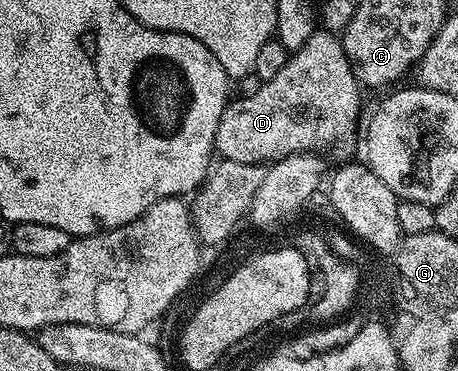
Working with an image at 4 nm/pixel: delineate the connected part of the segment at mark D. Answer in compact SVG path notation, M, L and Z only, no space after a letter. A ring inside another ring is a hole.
M316 29L301 48L289 54L282 69L270 81L261 82L257 87L257 91L250 92L245 99L233 98L225 107L216 134L220 159L268 165L303 151L319 152L319 147L329 147L336 155L348 155L355 143L357 146L356 122L360 119L362 87L352 72L352 62L344 51L343 42L333 32Z

